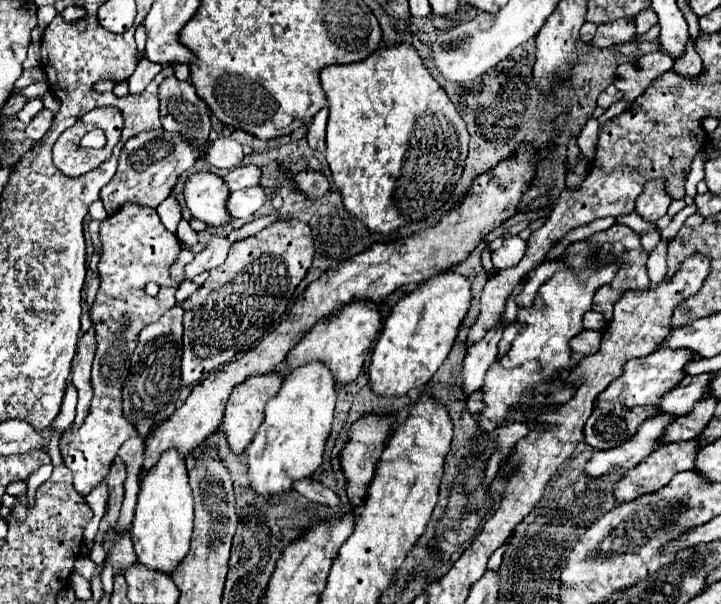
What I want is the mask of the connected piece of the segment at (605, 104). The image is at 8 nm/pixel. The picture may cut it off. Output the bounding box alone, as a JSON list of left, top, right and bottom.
[598,86,622,110]

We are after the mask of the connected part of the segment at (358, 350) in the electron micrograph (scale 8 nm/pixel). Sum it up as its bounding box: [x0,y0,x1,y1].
[286,300,382,388]

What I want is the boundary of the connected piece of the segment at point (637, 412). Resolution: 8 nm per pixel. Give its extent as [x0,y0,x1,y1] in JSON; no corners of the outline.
[584,348,694,450]

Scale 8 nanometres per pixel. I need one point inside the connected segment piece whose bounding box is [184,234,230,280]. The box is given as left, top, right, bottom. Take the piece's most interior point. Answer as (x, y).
(215, 253)

